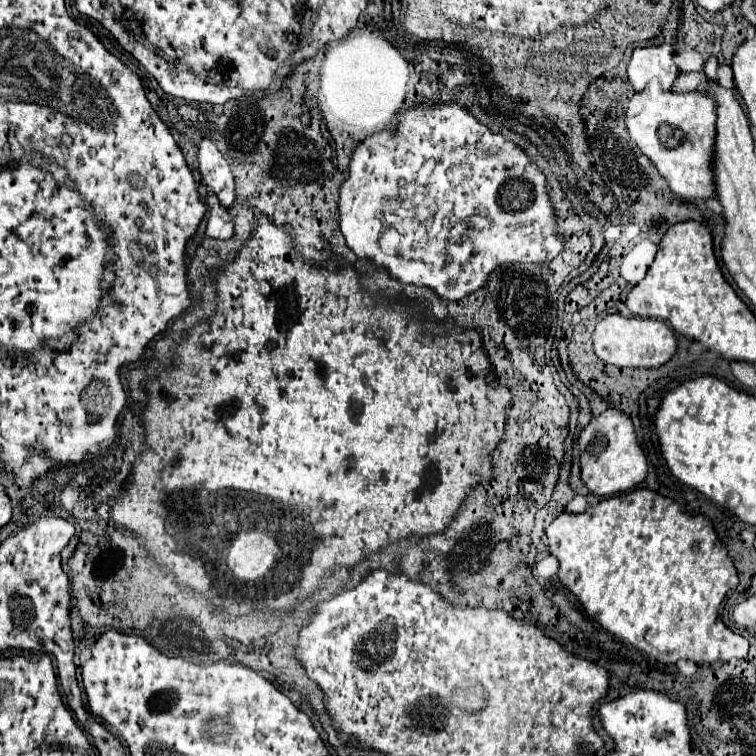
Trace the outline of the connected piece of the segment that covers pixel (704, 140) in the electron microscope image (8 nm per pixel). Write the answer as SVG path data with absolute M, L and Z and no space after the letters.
M649 82L643 92L633 94L625 110L625 126L631 140L639 150L657 166L659 174L667 180L671 192L683 200L705 200L713 196L713 174L711 156L715 142L715 102L705 96L703 90L693 90L685 94L671 94L659 86L659 82Z

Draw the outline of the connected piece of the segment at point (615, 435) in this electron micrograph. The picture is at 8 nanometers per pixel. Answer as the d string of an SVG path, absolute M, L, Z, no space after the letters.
M607 408L599 418L593 418L591 424L581 430L577 446L581 450L579 456L581 480L587 486L587 490L595 496L613 496L631 490L633 486L643 482L647 474L647 460L637 442L633 424L619 410Z

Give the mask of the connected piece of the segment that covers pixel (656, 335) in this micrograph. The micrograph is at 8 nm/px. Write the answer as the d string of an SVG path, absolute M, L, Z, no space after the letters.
M607 314L597 322L593 332L593 352L599 360L621 368L657 368L671 360L677 340L673 330L661 320L625 318L621 314Z

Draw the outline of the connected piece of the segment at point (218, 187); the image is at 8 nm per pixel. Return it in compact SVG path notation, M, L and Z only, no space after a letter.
M201 138L197 148L199 148L199 172L203 182L221 200L221 204L229 208L235 200L235 184L227 160L209 138Z

